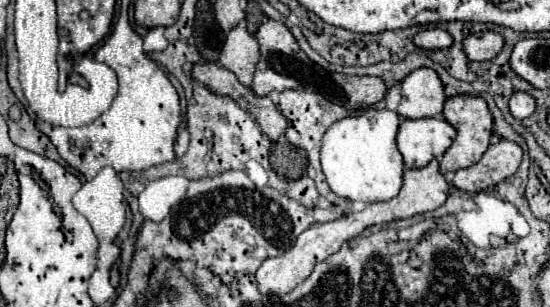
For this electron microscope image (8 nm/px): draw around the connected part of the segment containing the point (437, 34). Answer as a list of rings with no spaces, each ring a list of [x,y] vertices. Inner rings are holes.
[[[428,28],[414,36],[414,44],[426,50],[440,50],[452,44],[452,36],[442,28]]]

